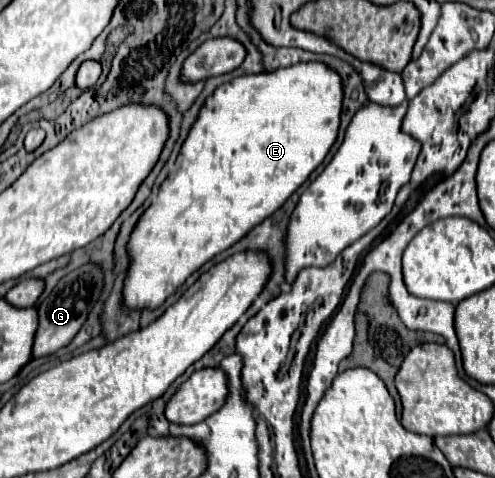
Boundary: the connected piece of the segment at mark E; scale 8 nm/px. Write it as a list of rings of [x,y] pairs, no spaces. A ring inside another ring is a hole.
[[[298,63],[272,73],[242,75],[208,95],[180,147],[174,169],[130,233],[126,245],[130,265],[124,279],[122,305],[132,311],[158,309],[206,261],[232,247],[252,227],[278,211],[328,155],[338,135],[340,111],[342,79],[324,63]]]

